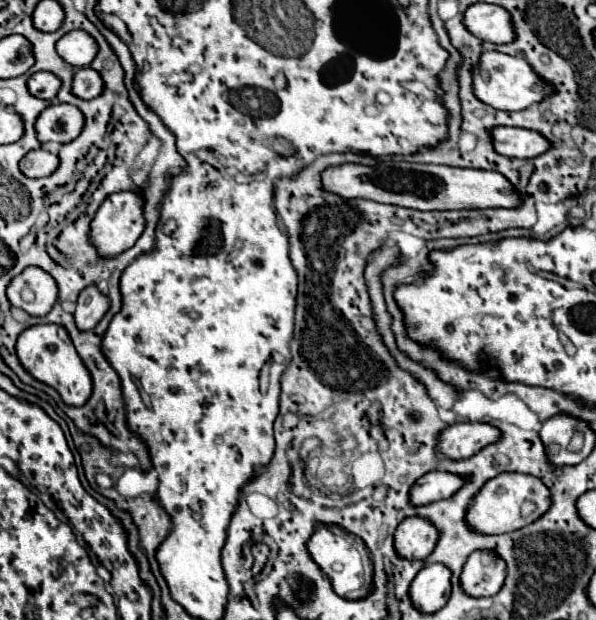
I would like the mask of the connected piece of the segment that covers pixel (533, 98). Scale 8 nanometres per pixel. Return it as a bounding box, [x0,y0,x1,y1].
[473,51,555,111]

